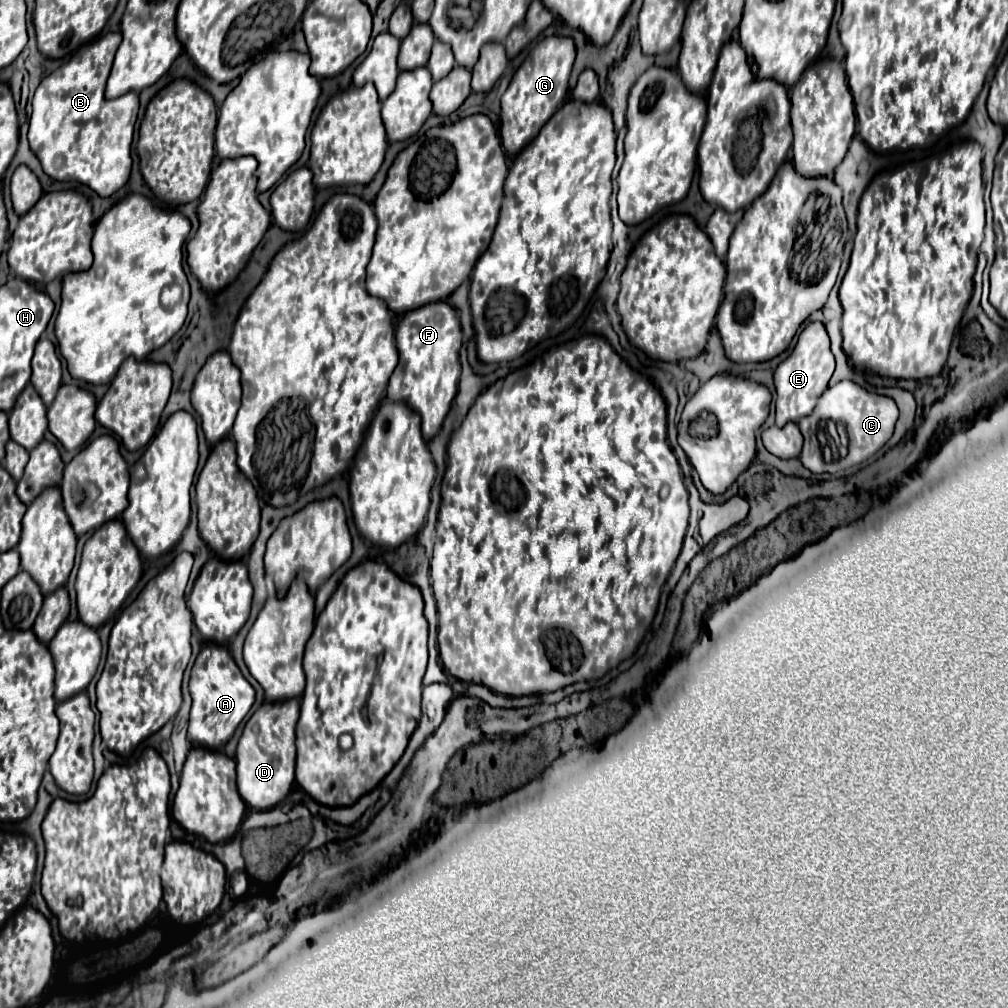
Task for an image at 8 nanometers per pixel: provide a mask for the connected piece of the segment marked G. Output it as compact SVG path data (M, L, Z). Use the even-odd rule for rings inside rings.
M551 36L541 40L515 72L509 88L501 96L501 144L509 156L519 154L537 138L541 126L559 110L567 98L569 74L575 60L575 44L571 38Z

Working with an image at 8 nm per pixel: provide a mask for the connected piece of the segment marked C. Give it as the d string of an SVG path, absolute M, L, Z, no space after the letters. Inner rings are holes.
M843 380L843 382L839 382L839 384L831 386L831 388L827 388L827 392L819 397L811 416L825 416L825 418L819 420L819 423L830 419L836 422L845 422L845 428L847 428L847 434L849 434L849 440L851 440L847 458L843 458L839 462L833 462L833 464L827 464L823 459L823 454L817 452L817 442L807 442L805 444L807 450L803 454L803 464L809 470L813 470L815 474L823 474L823 472L835 474L839 470L845 470L845 468L851 468L855 464L865 462L879 448L883 448L887 444L887 440L893 436L895 422L899 418L899 410L897 410L897 404L891 398L885 398L885 396L879 396L879 394L871 394L865 388L861 388L859 384ZM809 444L815 444L815 446L809 446Z

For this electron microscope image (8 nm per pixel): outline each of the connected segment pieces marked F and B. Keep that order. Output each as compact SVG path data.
M433 302L411 310L397 326L397 350L399 364L391 374L387 386L387 398L391 402L405 402L421 416L421 432L429 442L437 436L451 402L457 394L457 382L461 374L459 348L461 348L461 324L457 310L447 302Z
M109 32L89 42L89 46L81 46L67 64L43 78L33 96L29 124L29 144L45 174L59 182L81 182L99 196L111 196L117 192L125 186L131 174L131 142L139 98L135 92L123 94L115 100L105 100L103 96L119 44L121 36Z

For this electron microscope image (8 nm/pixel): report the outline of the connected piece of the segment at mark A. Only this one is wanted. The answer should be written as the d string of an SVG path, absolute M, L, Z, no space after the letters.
M205 644L199 652L191 670L189 692L193 696L193 706L190 710L187 737L193 742L193 746L207 746L209 750L225 746L231 740L237 726L255 702L253 686L243 678L229 650L217 644Z

